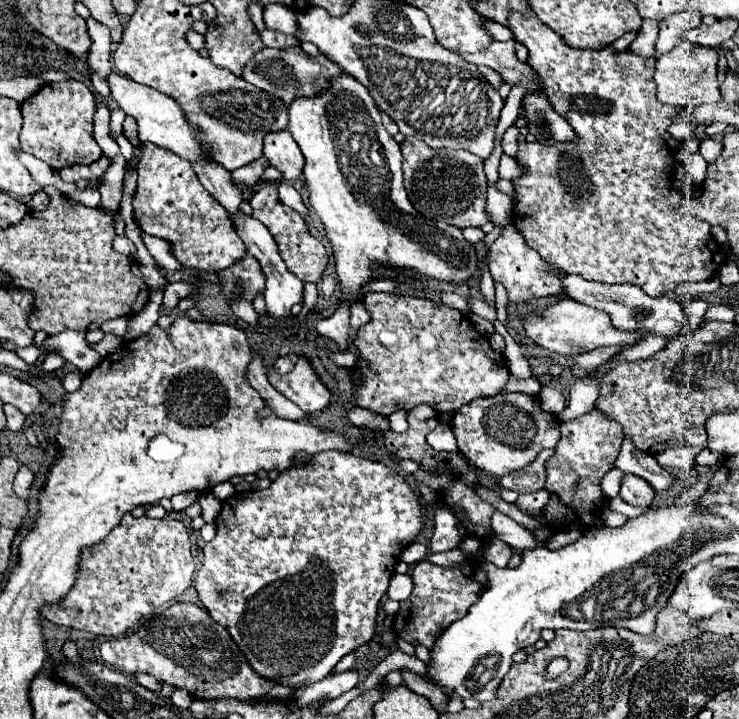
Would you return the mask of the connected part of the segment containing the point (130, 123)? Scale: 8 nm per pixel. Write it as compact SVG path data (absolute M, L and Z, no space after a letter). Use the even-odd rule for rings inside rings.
M126 117L124 119L124 131L122 131L124 135L126 135L126 139L136 147L136 145L140 145L140 141L138 141L138 127L136 127L136 121L134 121L134 117Z

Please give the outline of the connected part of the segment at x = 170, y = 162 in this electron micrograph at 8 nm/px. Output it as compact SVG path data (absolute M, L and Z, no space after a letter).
M146 145L137 165L137 176L136 195L132 199L136 223L144 233L168 239L182 265L214 273L242 259L246 245L234 231L226 209L214 203L214 197L202 189L186 159L158 145Z

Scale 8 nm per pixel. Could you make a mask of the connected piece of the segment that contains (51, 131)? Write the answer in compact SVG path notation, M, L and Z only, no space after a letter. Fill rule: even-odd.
M66 79L42 85L42 89L36 95L28 97L22 103L22 151L46 161L56 171L72 163L90 165L98 161L102 157L102 149L94 139L94 111L96 97L84 83L76 79Z

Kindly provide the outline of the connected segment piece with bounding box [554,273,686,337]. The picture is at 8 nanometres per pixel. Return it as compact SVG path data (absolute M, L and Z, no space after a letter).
M554 273L554 275L562 281L562 289L564 289L566 297L608 313L612 317L612 325L616 329L630 329L630 331L638 329L638 333L646 333L646 335L674 337L686 325L684 307L668 295L650 297L634 285L606 285L606 283L598 283L598 281L586 281L584 277L568 275L568 273Z

